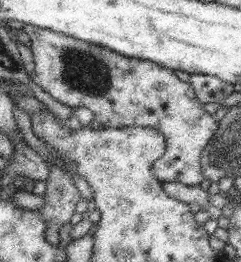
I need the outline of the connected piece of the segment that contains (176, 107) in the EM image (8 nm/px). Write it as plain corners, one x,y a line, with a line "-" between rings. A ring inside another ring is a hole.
24,25
22,30
27,33
31,42
30,50
34,68
31,70
30,78
43,91
67,107
85,107
93,113
93,119
101,123
101,127
139,126
153,128
162,133
166,137
166,151
161,160
153,163
154,176
161,183
177,181
187,186
205,185
201,168
202,151
213,137
217,123
211,115
203,113
194,89
191,89
187,82
179,80
173,70
167,69
166,66
155,65
151,61
125,57
102,45
77,40
62,33
55,33
50,29

